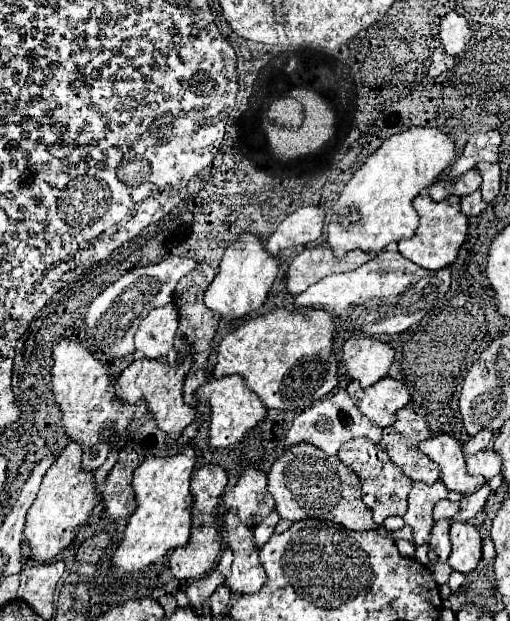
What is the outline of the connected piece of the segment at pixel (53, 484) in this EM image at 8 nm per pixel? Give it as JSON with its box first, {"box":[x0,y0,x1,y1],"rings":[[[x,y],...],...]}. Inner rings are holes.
{"box":[25,443,99,563],"rings":[[[69,443],[57,461],[47,469],[37,499],[27,511],[25,523],[25,545],[29,545],[29,557],[37,563],[51,561],[61,549],[65,549],[77,535],[77,527],[83,525],[91,509],[99,503],[99,495],[93,483],[93,475],[81,471],[81,447]]]}

